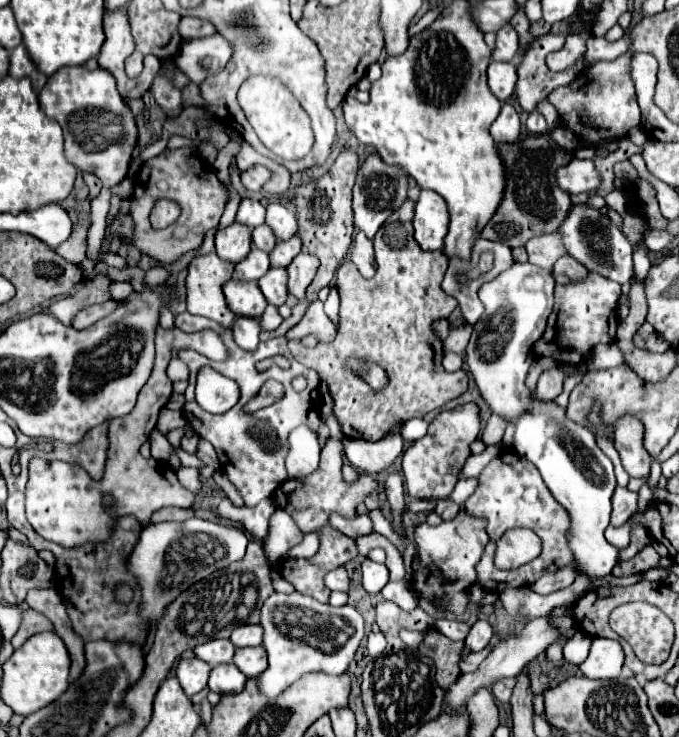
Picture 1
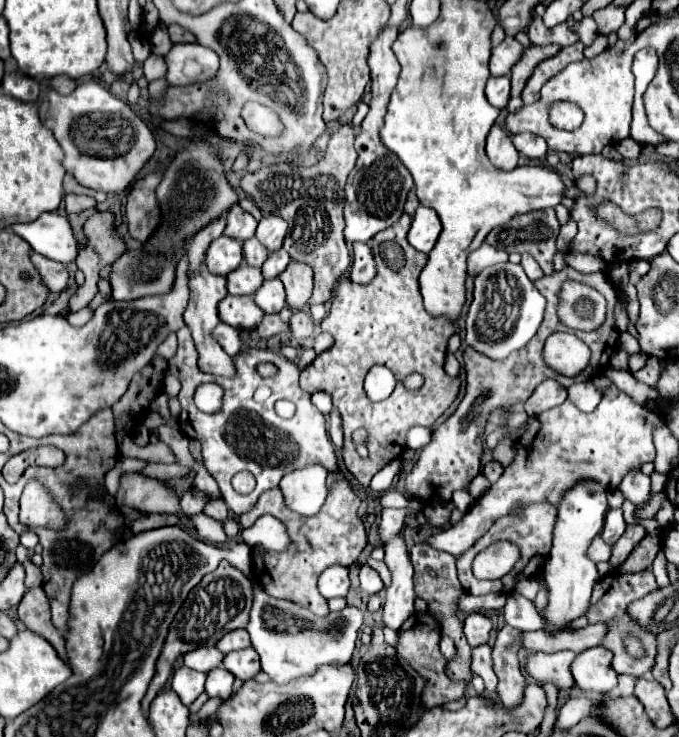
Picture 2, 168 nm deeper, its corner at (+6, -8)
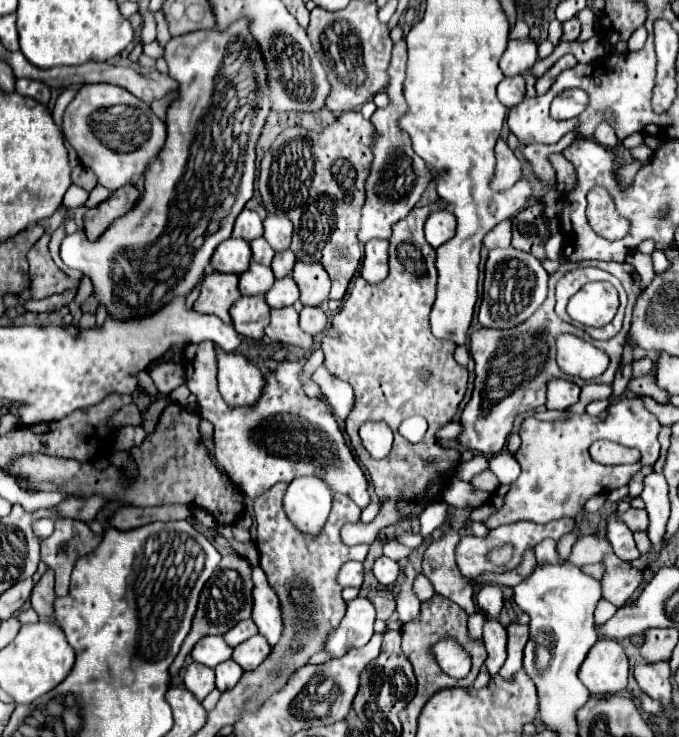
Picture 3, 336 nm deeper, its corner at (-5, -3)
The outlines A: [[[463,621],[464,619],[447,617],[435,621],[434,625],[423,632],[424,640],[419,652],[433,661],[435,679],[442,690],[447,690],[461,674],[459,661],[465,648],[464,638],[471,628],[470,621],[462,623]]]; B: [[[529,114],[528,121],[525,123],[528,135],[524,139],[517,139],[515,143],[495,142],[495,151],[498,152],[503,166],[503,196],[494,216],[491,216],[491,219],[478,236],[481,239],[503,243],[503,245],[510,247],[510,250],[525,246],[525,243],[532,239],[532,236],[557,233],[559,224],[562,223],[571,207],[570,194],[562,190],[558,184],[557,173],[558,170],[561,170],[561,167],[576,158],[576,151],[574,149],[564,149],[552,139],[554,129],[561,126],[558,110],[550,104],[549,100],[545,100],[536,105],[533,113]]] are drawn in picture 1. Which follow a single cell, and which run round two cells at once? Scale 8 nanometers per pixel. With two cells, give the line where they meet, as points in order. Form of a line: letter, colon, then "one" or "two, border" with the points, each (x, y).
A: two, border (433, 625), (449, 637), (463, 639)
B: two, border (535, 110), (537, 109), (543, 115), (546, 129), (543, 133), (528, 133)

